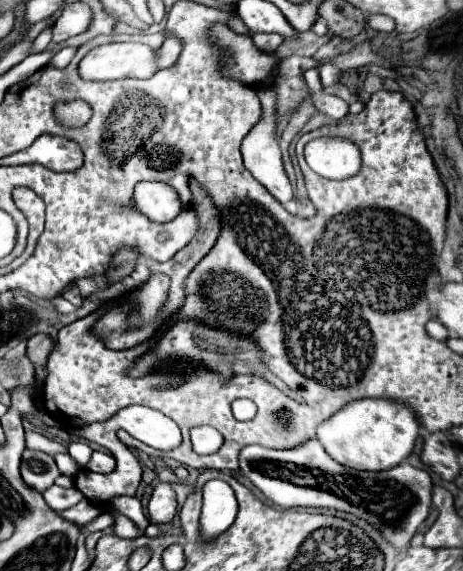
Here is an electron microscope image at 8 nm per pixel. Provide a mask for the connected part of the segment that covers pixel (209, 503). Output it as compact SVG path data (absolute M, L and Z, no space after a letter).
M212 479L204 485L204 505L202 505L202 515L200 515L200 533L204 539L214 539L220 531L226 531L234 519L236 519L236 511L238 511L238 503L236 503L236 495L232 491L232 487L226 481L220 479Z

